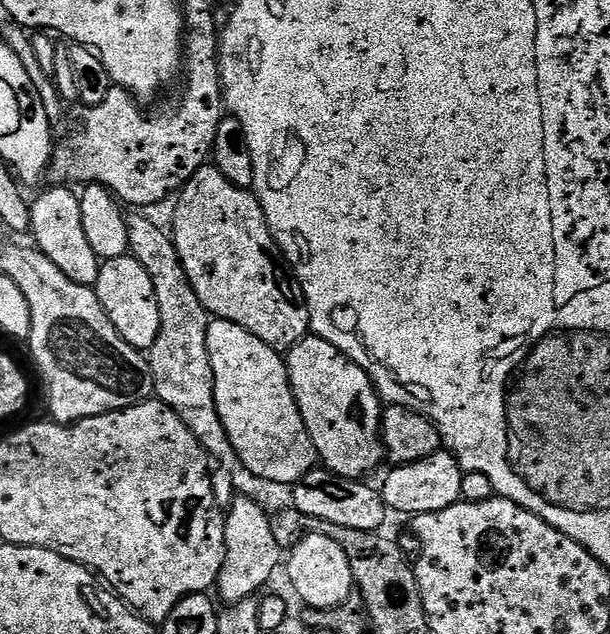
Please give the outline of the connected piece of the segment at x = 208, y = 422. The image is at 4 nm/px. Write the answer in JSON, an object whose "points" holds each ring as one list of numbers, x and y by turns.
{"points":[[129,215,127,226,129,251,151,277,157,303,160,305,160,332,148,352,155,397,180,416,182,423,201,444,203,453,213,463,217,462,218,466,211,469,214,502,223,510,229,509,236,497,232,470,235,457,227,430,223,428,216,408,214,377,207,346,210,315,187,280,173,237,144,216]]}

